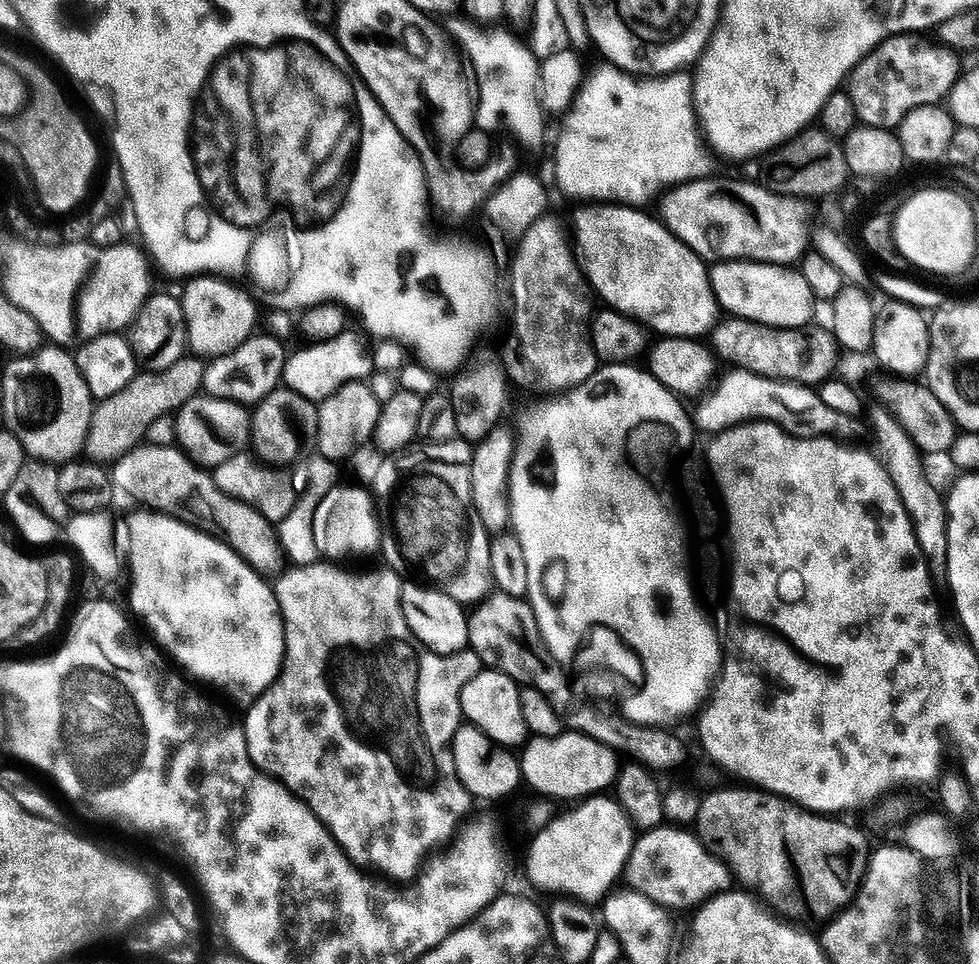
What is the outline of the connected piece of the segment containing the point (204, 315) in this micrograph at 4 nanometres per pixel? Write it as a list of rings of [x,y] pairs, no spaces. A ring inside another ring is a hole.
[[[201,274],[191,277],[185,284],[188,285],[184,293],[179,293],[178,299],[184,315],[184,329],[188,335],[186,344],[191,355],[211,358],[230,354],[230,350],[242,346],[242,342],[253,335],[257,301],[249,293],[248,297],[242,289],[235,288],[231,279],[215,274]]]

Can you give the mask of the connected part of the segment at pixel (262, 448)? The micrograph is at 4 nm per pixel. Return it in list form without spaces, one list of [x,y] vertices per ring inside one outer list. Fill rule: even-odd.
[[[278,386],[266,394],[250,412],[250,448],[263,463],[288,466],[300,452],[300,444],[311,445],[316,439],[316,410],[313,401],[294,394],[294,390]]]

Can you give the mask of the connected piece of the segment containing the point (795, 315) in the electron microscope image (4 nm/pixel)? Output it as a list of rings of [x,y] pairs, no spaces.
[[[720,260],[713,263],[708,270],[708,277],[716,295],[716,303],[725,313],[741,320],[753,320],[775,328],[802,328],[813,323],[812,311],[818,307],[810,286],[806,286],[806,278],[802,278],[799,270],[782,264],[763,264],[757,260]]]

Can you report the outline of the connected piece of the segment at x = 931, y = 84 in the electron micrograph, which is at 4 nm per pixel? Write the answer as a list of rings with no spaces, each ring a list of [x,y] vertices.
[[[890,34],[852,67],[846,77],[846,91],[860,124],[892,130],[902,122],[902,118],[906,118],[906,114],[910,114],[910,110],[927,104],[940,104],[947,97],[952,83],[962,71],[962,65],[946,45],[935,44],[926,37],[924,34]]]

